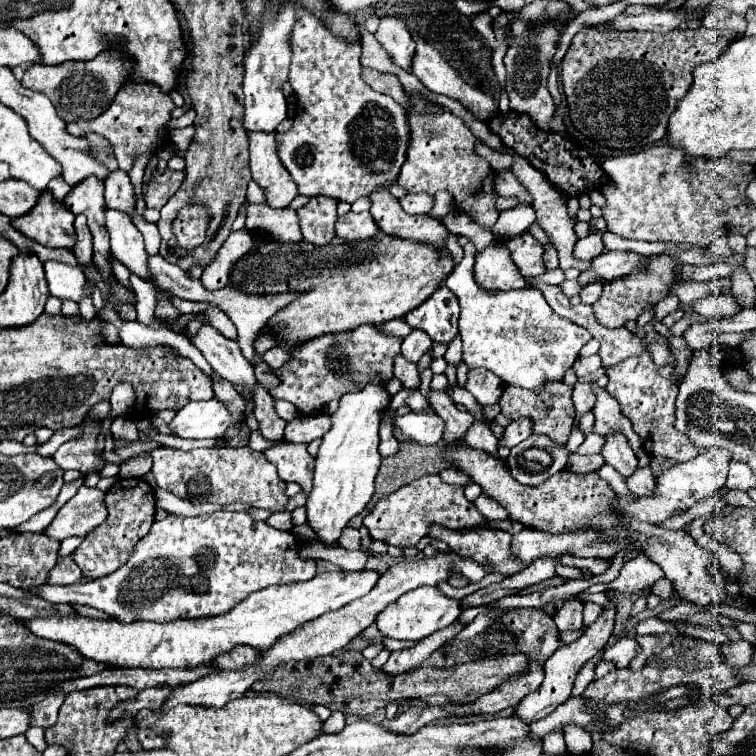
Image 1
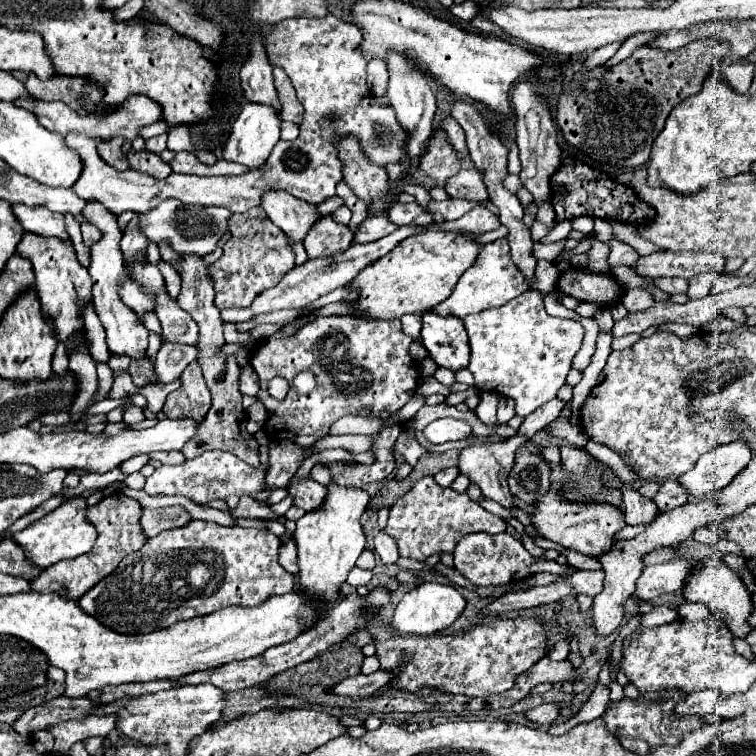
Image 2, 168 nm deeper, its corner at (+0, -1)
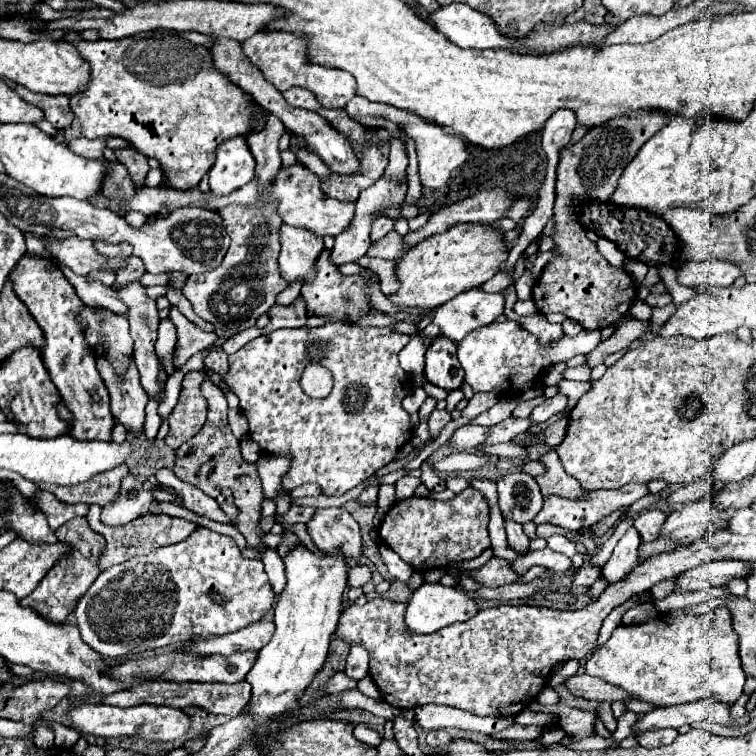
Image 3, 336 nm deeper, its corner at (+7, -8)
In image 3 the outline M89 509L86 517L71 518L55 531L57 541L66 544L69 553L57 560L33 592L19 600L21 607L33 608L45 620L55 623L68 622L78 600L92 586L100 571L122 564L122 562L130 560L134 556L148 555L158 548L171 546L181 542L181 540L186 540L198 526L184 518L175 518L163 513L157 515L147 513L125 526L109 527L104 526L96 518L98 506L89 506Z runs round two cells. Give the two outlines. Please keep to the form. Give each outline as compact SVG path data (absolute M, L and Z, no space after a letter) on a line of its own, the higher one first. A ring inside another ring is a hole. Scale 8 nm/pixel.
M89 506L89 509L86 516L88 525L91 525L91 528L94 529L95 532L102 534L106 541L104 551L98 563L100 571L106 570L114 565L122 564L122 562L130 560L134 556L148 555L148 553L155 552L158 548L171 546L172 544L181 542L181 540L186 540L198 526L194 522L189 522L189 520L185 520L184 518L175 518L174 516L168 516L163 513L157 515L147 513L129 522L125 526L109 527L104 526L104 524L96 518L98 506Z
M86 517L71 518L55 531L55 536L57 541L66 544L69 553L58 559L52 569L40 580L37 588L19 600L19 603L21 607L33 608L45 620L65 623L72 616L80 597L84 596L100 574L98 563L106 541L102 534L95 532L91 525L88 525Z

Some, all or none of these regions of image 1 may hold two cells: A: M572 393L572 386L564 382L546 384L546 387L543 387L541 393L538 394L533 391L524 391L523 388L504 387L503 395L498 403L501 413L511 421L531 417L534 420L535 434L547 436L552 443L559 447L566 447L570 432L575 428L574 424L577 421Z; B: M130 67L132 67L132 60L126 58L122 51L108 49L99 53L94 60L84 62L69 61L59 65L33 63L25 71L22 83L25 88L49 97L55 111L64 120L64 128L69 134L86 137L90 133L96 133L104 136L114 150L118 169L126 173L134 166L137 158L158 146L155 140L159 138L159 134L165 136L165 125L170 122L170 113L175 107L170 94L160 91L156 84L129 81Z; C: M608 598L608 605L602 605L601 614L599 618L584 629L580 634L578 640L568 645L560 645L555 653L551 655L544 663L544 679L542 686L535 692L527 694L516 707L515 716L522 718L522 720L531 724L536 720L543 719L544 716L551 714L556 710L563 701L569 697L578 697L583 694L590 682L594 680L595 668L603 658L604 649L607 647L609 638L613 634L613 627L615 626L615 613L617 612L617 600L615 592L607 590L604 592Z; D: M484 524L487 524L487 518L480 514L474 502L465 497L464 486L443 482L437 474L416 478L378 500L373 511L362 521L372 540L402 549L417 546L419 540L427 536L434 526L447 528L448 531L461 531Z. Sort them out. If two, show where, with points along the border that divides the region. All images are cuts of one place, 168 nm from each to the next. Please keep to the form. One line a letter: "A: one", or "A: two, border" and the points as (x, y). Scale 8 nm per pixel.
A: one
B: two, border (129, 81), (116, 92), (108, 106), (94, 118), (77, 119), (65, 123)
C: two, border (603, 651), (600, 650), (576, 673), (570, 693), (571, 696)
D: one

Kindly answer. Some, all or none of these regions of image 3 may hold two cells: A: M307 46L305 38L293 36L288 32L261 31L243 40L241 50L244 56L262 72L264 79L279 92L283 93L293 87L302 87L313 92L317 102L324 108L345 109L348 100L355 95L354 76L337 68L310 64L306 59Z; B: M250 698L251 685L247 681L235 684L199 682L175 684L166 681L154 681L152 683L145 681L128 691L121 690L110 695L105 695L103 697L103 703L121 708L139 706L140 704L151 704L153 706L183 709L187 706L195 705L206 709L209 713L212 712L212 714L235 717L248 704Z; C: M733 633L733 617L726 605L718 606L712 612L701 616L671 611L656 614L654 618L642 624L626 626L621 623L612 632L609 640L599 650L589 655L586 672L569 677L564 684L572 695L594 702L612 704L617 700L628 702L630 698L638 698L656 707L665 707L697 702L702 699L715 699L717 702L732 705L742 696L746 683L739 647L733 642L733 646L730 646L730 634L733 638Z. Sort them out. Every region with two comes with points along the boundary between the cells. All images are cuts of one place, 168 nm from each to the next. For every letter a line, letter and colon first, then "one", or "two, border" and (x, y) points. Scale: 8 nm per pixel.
A: one
B: one
C: two, border (584, 673), (601, 678), (609, 683), (614, 683), (635, 697)

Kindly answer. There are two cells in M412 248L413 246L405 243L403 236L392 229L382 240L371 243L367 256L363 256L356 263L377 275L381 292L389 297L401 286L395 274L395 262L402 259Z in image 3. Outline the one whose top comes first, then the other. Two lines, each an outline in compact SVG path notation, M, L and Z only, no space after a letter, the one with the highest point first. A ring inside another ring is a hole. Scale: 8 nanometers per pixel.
M392 229L382 240L371 243L367 256L397 261L402 259L412 248L413 246L405 243L403 236Z
M363 256L356 263L363 268L370 269L379 279L381 292L384 296L389 297L395 294L401 284L395 274L395 260L386 260L385 258Z

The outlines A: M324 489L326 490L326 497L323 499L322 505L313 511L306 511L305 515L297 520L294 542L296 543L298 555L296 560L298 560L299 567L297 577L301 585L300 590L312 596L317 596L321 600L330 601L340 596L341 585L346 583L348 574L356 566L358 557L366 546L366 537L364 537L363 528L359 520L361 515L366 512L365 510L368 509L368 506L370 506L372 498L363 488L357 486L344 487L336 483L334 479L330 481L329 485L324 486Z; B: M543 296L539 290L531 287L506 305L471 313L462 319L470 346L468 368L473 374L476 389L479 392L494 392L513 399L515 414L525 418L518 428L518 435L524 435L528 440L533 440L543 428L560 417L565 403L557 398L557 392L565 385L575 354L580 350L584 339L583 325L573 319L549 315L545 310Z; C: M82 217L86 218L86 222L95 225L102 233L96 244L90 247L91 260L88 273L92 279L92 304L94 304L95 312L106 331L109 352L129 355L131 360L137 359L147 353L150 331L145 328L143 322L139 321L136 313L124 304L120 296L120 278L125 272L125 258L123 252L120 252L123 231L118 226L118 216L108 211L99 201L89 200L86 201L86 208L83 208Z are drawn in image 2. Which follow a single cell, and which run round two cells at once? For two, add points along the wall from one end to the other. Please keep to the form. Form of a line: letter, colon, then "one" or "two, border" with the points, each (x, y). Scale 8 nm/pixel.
A: one
B: two, border (556, 398), (541, 404), (525, 418)
C: one

